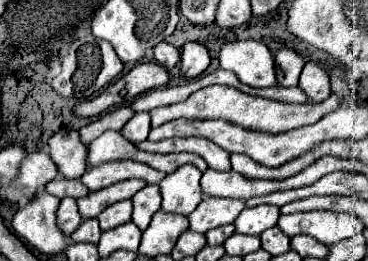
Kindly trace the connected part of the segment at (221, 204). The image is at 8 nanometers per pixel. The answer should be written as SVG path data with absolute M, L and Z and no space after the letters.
M205 197L199 207L189 215L189 229L195 233L207 233L209 229L229 225L245 209L241 199Z

